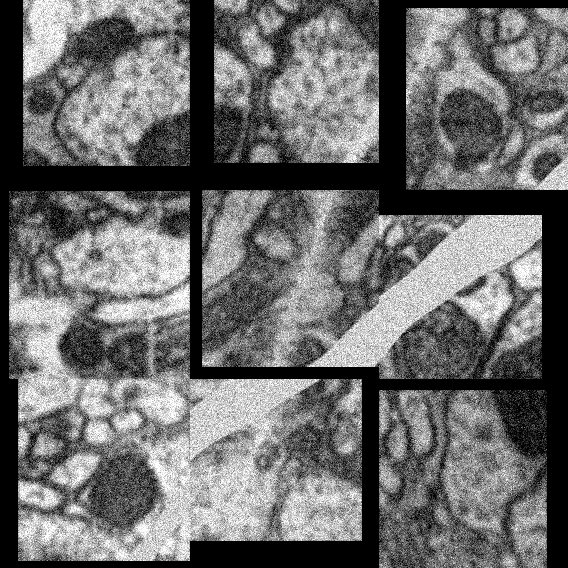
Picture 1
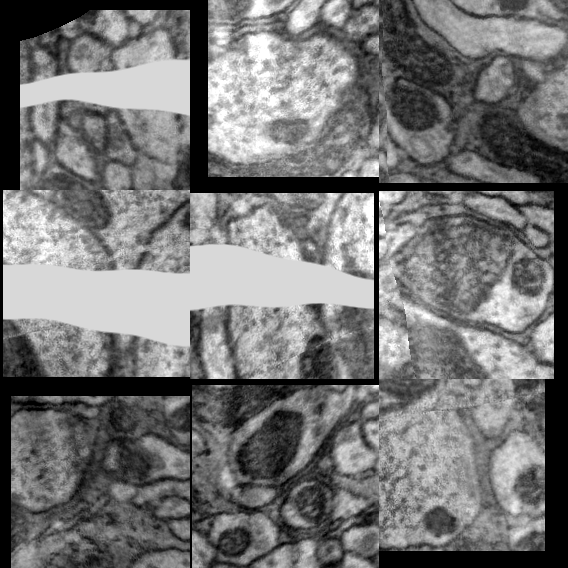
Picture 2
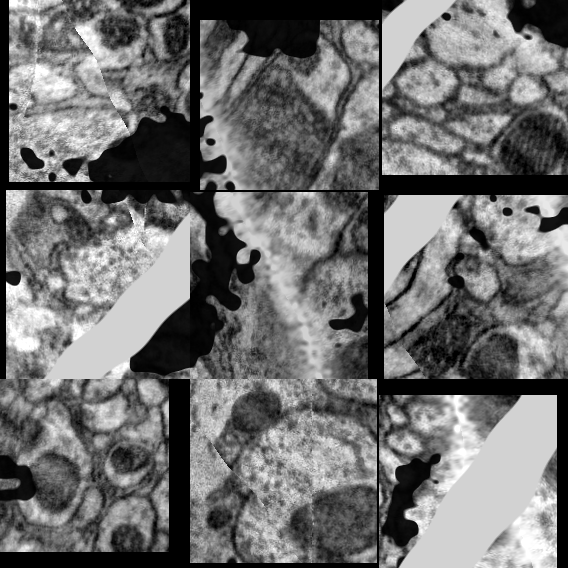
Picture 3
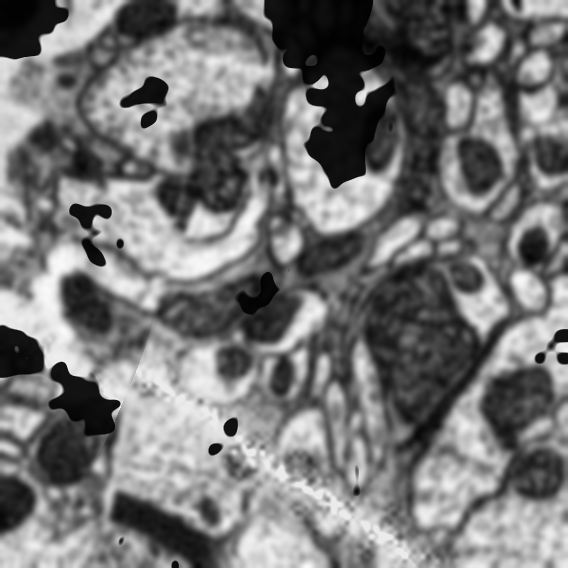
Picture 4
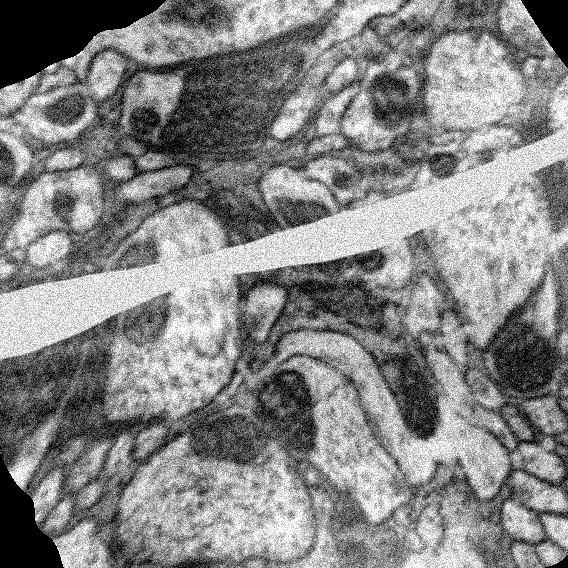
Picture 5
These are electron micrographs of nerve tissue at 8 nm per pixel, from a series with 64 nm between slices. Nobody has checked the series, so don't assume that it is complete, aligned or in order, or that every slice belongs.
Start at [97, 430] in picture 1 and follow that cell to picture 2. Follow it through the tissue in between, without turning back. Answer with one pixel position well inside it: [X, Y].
[116, 177]

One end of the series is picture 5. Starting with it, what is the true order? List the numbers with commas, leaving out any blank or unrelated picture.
5, 4, 3, 2, 1

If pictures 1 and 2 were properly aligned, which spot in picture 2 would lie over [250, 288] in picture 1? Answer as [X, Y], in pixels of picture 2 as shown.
[445, 68]

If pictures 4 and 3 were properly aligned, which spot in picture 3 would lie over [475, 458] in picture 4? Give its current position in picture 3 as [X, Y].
[316, 221]

